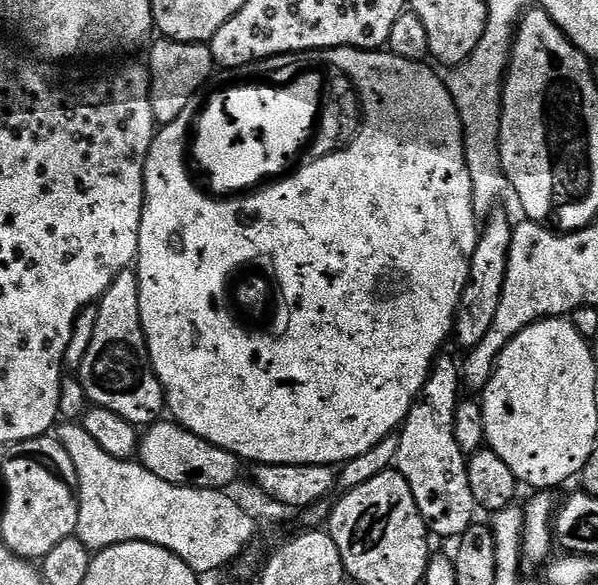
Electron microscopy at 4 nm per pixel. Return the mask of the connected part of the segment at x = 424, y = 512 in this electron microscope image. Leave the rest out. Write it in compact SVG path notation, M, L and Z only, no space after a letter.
M447 354L439 355L434 365L430 367L430 376L418 392L414 405L402 427L397 433L400 438L400 450L396 450L394 459L396 471L408 482L408 490L412 490L412 498L416 498L416 506L426 523L427 533L438 536L457 538L465 534L470 525L475 523L476 505L472 498L472 486L468 486L468 470L466 469L467 453L460 450L456 442L456 410L460 403L458 391L463 391L462 374L459 361L453 360Z

